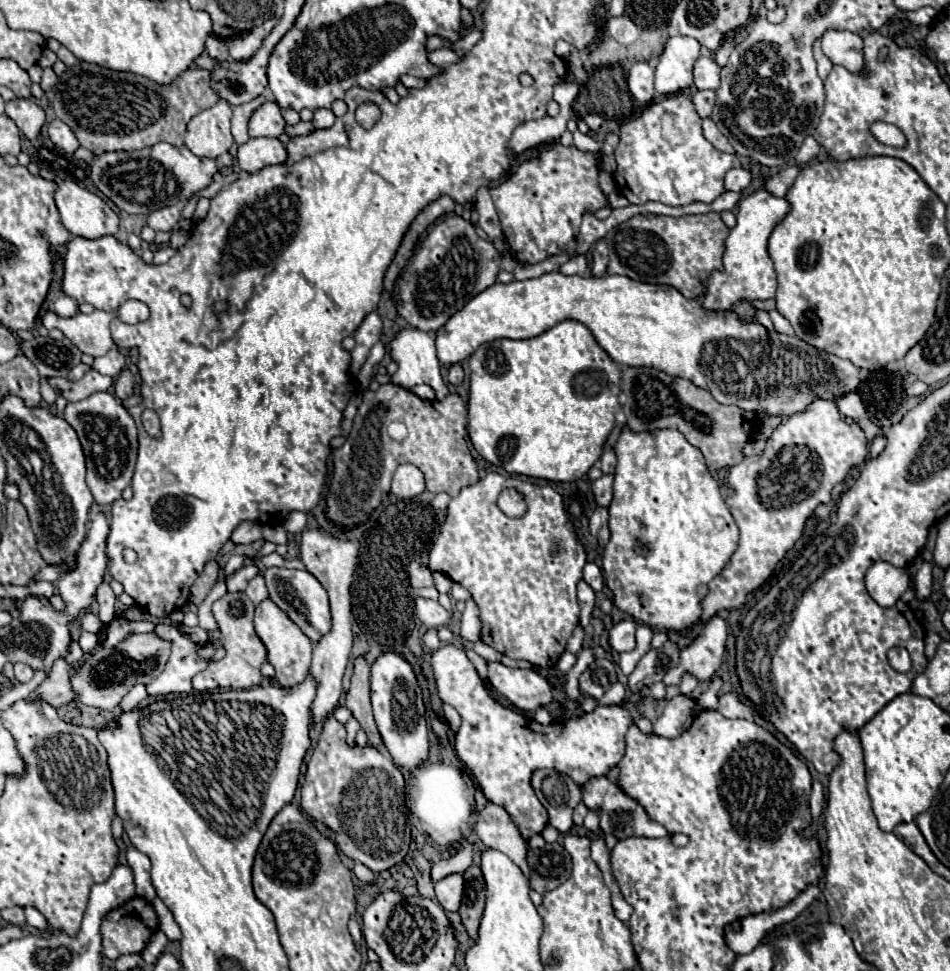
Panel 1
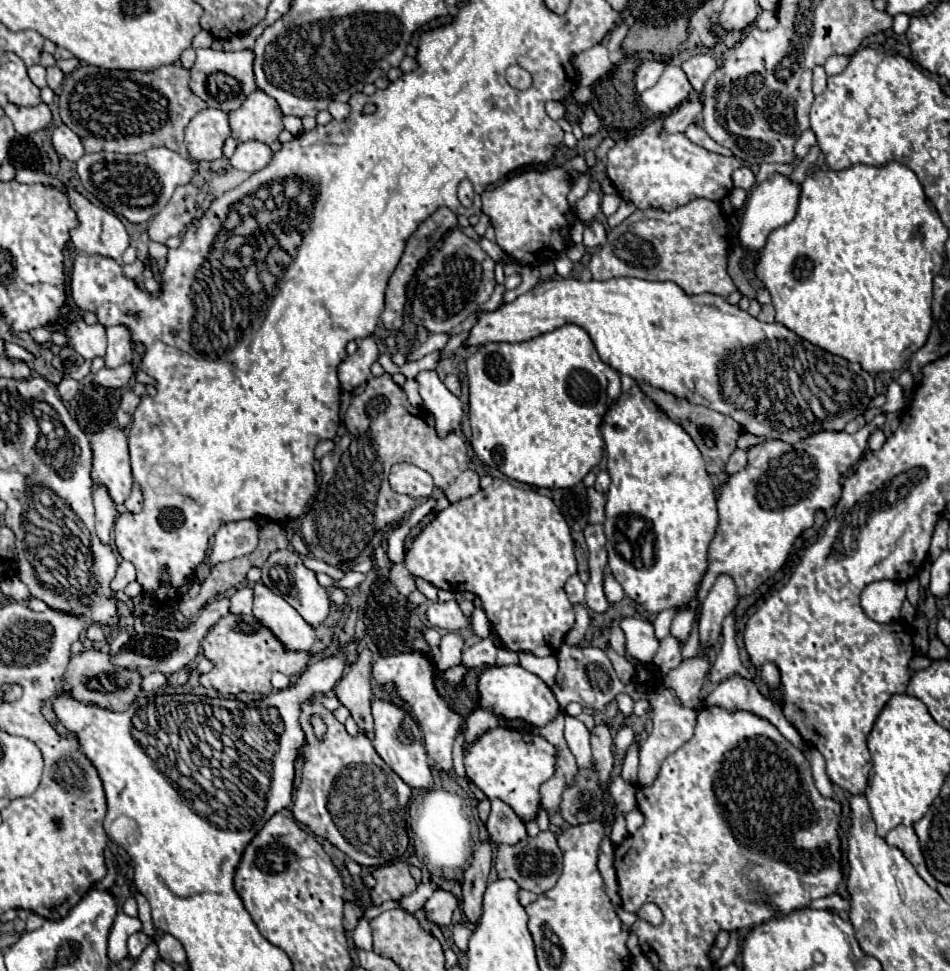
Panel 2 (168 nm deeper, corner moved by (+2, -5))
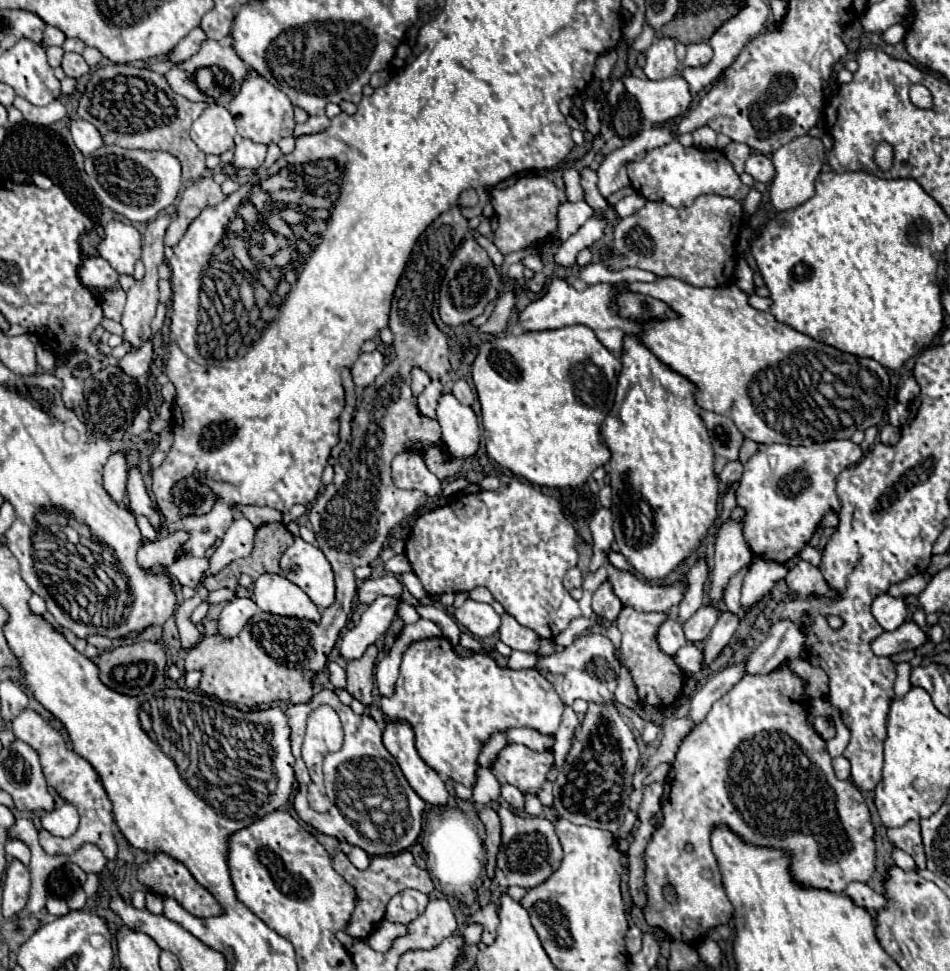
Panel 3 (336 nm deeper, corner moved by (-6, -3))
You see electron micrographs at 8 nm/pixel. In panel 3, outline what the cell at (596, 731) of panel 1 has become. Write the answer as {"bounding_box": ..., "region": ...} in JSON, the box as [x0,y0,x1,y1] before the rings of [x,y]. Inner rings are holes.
{"bounding_box":[492,744,554,794],"region":[[[508,744],[496,758],[492,770],[500,784],[514,784],[522,792],[538,794],[554,764],[552,752],[534,752],[522,744]]]}

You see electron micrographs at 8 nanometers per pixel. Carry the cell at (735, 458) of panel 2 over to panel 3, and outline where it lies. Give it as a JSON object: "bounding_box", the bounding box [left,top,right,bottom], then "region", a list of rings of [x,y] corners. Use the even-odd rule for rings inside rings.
{"bounding_box":[718,460,744,484],"region":[[[736,460],[736,462],[728,462],[718,476],[720,476],[720,480],[722,480],[724,484],[732,484],[732,482],[736,482],[736,480],[742,478],[742,470],[744,470],[742,464]]]}

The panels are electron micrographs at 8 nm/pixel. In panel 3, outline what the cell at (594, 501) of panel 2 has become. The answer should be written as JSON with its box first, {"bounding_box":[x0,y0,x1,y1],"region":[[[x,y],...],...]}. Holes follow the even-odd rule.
{"bounding_box":[590,508,614,572],"region":[[[600,508],[594,514],[594,518],[590,522],[590,532],[592,532],[592,544],[594,544],[594,552],[592,552],[592,560],[590,560],[590,572],[594,572],[602,564],[606,564],[608,552],[610,552],[612,542],[614,542],[610,510]]]}

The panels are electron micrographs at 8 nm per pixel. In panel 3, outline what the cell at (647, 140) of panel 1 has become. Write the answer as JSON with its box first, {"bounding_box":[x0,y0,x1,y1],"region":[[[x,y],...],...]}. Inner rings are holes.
{"bounding_box":[628,140,750,208],"region":[[[672,140],[668,146],[660,146],[648,152],[640,162],[632,162],[632,166],[628,166],[628,176],[634,190],[646,200],[666,202],[674,208],[692,206],[692,202],[702,194],[718,194],[742,202],[750,192],[750,188],[740,182],[724,152],[698,150],[694,146],[684,148],[678,140]]]}

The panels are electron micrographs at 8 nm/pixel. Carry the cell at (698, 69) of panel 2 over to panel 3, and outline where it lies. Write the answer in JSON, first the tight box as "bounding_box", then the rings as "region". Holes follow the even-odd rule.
{"bounding_box":[684,42,712,66],"region":[[[706,42],[688,44],[686,50],[688,54],[684,58],[684,66],[702,66],[702,64],[708,64],[712,58],[712,48]]]}

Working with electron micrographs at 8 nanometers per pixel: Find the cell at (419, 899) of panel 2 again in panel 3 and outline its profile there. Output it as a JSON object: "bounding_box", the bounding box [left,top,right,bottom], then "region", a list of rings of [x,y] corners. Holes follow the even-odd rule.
{"bounding_box":[386,890,426,924],"region":[[[402,890],[390,900],[386,908],[386,920],[392,924],[410,924],[426,910],[426,904],[426,894],[418,890]]]}

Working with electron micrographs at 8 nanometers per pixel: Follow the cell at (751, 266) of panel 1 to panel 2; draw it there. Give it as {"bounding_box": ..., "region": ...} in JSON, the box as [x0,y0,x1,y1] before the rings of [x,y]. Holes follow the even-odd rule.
{"bounding_box":[740,176,800,256],"region":[[[772,176],[768,180],[764,180],[762,184],[758,184],[746,198],[744,210],[742,210],[742,220],[740,220],[740,246],[746,252],[746,256],[754,256],[758,250],[764,248],[766,238],[772,230],[788,224],[798,208],[798,198],[800,198],[800,186],[794,184],[788,176]]]}

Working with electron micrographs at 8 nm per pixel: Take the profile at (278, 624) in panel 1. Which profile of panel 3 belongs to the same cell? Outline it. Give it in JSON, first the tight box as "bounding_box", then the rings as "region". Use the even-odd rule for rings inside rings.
{"bounding_box":[252,574,320,622],"region":[[[282,574],[258,576],[254,580],[252,600],[258,604],[258,608],[270,614],[308,618],[314,622],[320,620],[320,612],[308,594]]]}

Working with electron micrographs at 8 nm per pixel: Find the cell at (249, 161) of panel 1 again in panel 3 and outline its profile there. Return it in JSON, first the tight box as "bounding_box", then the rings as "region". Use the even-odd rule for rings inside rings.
{"bounding_box":[232,138,266,170],"region":[[[240,138],[236,142],[236,148],[234,148],[234,160],[232,160],[232,164],[236,168],[256,170],[256,168],[262,166],[264,158],[266,158],[266,146],[264,144],[256,144],[252,140]]]}

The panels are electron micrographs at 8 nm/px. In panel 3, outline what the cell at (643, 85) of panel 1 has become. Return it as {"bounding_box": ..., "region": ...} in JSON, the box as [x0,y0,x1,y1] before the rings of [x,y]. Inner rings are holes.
{"bounding_box":[644,36,678,80],"region":[[[658,36],[658,40],[650,46],[646,54],[644,74],[650,80],[664,80],[676,74],[678,58],[676,58],[676,40],[668,36]]]}

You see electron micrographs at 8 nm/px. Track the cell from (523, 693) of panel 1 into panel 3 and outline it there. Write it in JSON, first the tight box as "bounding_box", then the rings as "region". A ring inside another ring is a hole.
{"bounding_box":[380,636,564,788],"region":[[[444,636],[416,640],[406,648],[400,662],[396,692],[390,698],[382,698],[380,706],[390,720],[406,722],[412,726],[416,736],[416,750],[432,770],[468,788],[474,788],[476,784],[478,754],[492,734],[524,726],[554,736],[564,712],[564,704],[560,702],[560,696],[556,694],[556,690],[552,690],[552,684],[538,670],[500,668],[494,662],[494,658],[490,658],[484,652],[476,652],[468,658],[462,658],[454,652],[452,644]]]}

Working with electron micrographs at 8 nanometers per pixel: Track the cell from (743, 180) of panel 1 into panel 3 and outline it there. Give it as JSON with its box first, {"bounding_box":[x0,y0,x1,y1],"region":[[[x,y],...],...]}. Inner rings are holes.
{"bounding_box":[746,152,776,184],"region":[[[754,152],[754,154],[746,160],[746,172],[748,172],[750,176],[754,176],[756,182],[766,182],[766,184],[768,184],[768,182],[774,178],[774,174],[776,174],[772,160],[770,160],[768,156],[764,156],[764,154],[758,154],[758,152]]]}

